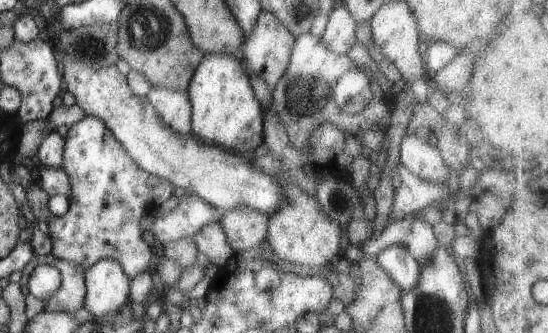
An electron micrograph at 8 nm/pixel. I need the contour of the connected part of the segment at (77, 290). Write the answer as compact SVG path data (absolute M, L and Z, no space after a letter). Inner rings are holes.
M34 255L24 266L20 280L21 290L27 296L29 290L29 277L31 272L39 265L54 266L62 274L62 283L59 290L50 296L45 304L45 311L69 313L83 308L85 302L85 271L77 264L49 255Z

